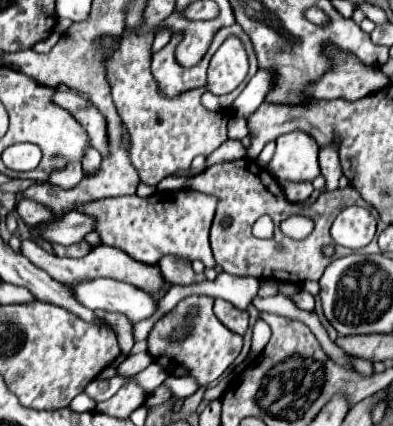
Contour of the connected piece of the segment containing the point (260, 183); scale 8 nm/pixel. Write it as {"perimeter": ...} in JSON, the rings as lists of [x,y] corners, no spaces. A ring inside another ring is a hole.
{"perimeter":[[[248,158],[216,164],[216,166],[208,168],[206,172],[202,172],[194,178],[188,178],[188,182],[184,182],[182,188],[194,190],[194,192],[204,192],[204,194],[218,198],[216,216],[214,216],[214,222],[210,228],[210,246],[212,246],[216,264],[224,272],[234,274],[234,276],[254,276],[258,280],[276,278],[280,282],[290,282],[290,284],[298,284],[298,282],[302,284],[306,280],[320,280],[320,276],[324,274],[324,268],[332,262],[332,258],[322,256],[322,246],[332,244],[330,226],[332,226],[334,218],[340,214],[342,208],[346,208],[350,204],[368,206],[366,200],[362,200],[362,196],[356,192],[356,188],[346,186],[346,188],[336,188],[332,192],[322,192],[312,206],[300,208],[284,196],[278,182],[274,180],[274,176],[268,170],[260,168],[254,160],[248,160]],[[296,212],[304,214],[306,218],[310,218],[314,222],[314,230],[304,240],[292,240],[292,238],[284,236],[280,230],[280,222]],[[264,214],[268,214],[272,218],[272,222],[276,224],[276,232],[270,240],[260,240],[260,238],[252,236],[252,224]],[[222,216],[232,218],[232,224],[226,230],[220,226]]]}

